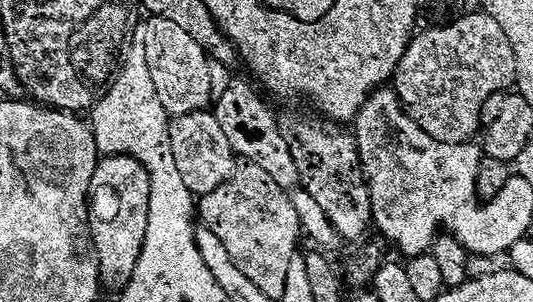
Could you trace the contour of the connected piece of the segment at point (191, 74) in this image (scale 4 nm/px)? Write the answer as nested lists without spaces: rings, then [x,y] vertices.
[[[150,16],[142,26],[146,31],[146,61],[149,63],[151,78],[154,79],[154,88],[169,117],[207,110],[214,101],[214,65],[204,48],[194,43],[194,39],[190,39],[190,35],[186,35],[178,23],[170,23],[170,19]]]

